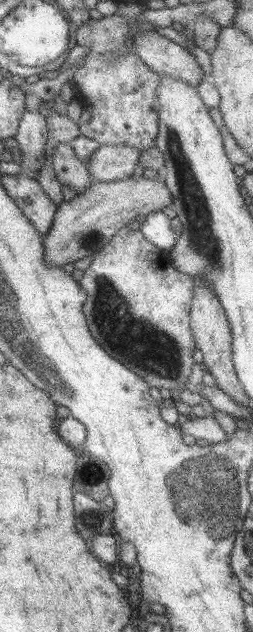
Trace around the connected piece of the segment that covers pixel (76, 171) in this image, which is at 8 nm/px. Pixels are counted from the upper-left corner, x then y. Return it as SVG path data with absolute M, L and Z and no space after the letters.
M63 142L56 146L51 163L59 184L70 186L77 195L91 185L92 180L85 163L74 154L69 143Z

